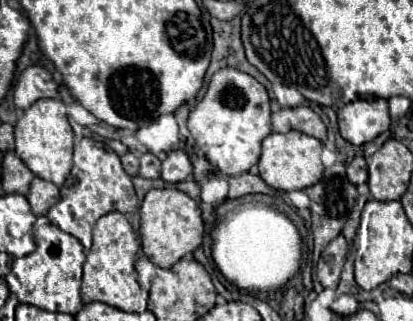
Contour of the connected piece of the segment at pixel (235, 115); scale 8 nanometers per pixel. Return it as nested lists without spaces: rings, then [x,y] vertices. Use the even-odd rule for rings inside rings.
[[[222,67],[212,75],[204,99],[190,113],[188,129],[214,167],[224,175],[238,177],[258,163],[262,139],[270,135],[268,93],[254,77],[234,67]]]

